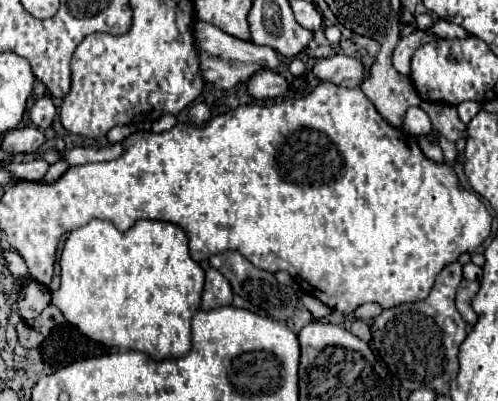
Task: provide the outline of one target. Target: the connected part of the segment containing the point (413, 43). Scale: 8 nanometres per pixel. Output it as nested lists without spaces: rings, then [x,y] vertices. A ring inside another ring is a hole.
[[[415,30],[411,32],[409,36],[401,38],[399,44],[395,46],[395,52],[393,52],[393,68],[403,74],[403,76],[409,76],[411,74],[411,56],[413,52],[425,44],[427,40],[435,40],[435,36],[423,32],[423,30]]]

